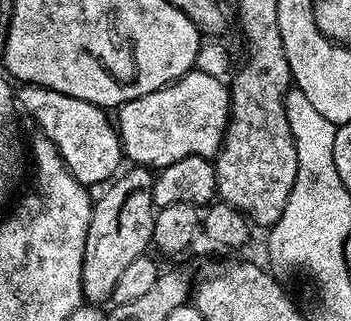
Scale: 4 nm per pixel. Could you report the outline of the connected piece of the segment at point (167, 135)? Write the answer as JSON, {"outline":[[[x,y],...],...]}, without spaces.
{"outline":[[[193,70],[164,88],[121,104],[114,123],[125,157],[132,159],[133,165],[159,170],[181,158],[215,157],[224,141],[231,109],[229,85],[221,77]]]}

